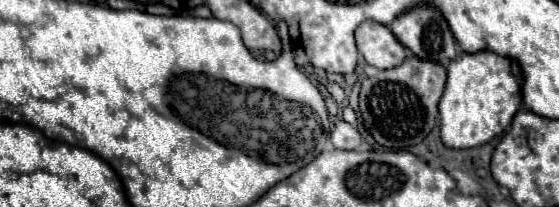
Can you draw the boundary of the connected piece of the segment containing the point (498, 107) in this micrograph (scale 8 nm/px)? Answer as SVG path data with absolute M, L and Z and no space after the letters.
M478 51L478 53L460 53L456 61L448 63L448 81L446 81L446 91L440 99L440 137L446 147L454 149L468 149L476 147L482 143L488 143L496 135L500 135L512 117L518 113L522 105L522 71L518 61L510 57L502 57L492 51Z

